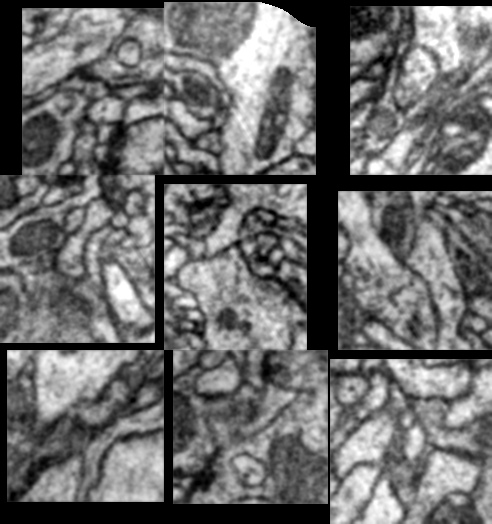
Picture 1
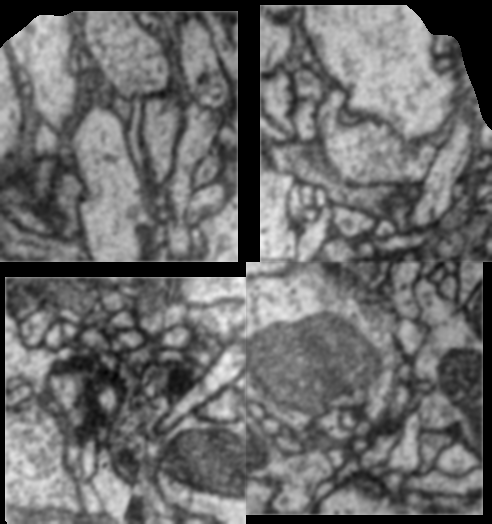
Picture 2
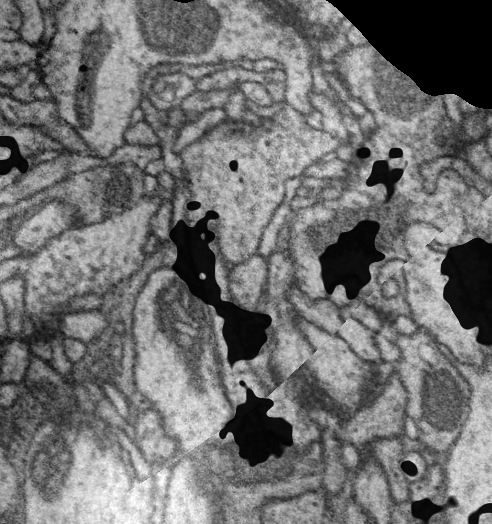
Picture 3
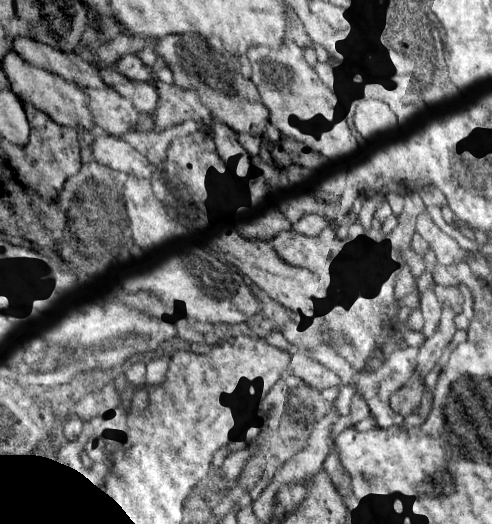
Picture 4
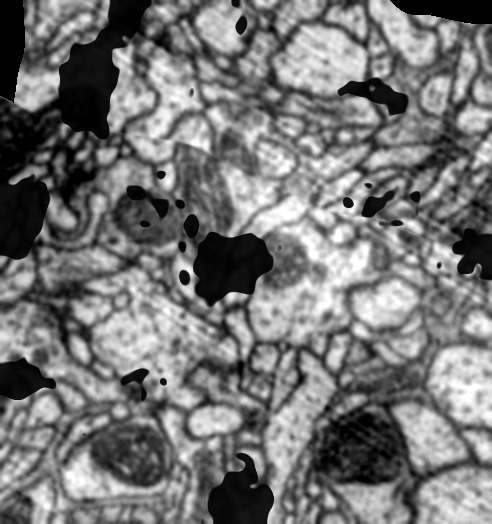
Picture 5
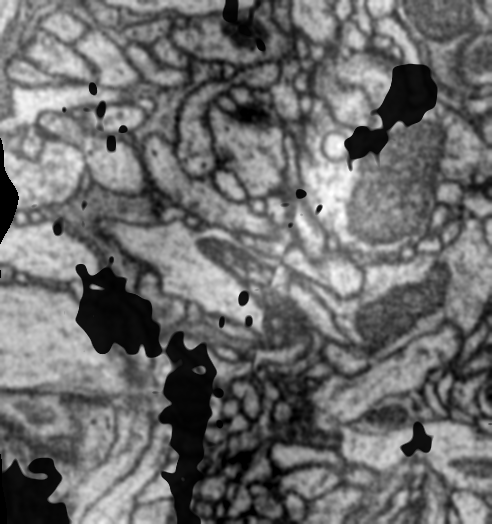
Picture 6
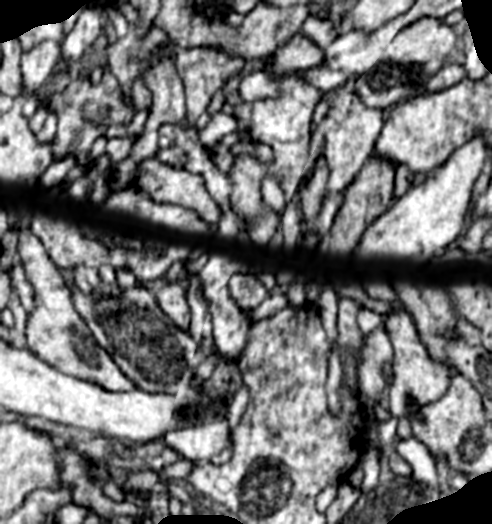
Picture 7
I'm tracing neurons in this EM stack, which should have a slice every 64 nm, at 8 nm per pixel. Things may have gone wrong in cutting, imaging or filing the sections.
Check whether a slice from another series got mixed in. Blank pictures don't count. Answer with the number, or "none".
5

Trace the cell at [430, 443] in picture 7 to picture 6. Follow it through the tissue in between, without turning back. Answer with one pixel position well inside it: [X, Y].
[149, 520]

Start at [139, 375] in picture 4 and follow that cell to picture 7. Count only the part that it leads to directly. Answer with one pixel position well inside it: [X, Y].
[367, 320]

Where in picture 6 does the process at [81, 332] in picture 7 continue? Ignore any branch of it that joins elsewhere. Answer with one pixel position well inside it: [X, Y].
[343, 400]

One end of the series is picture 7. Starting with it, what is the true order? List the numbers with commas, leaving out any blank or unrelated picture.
7, 2, 6, 1, 3, 4

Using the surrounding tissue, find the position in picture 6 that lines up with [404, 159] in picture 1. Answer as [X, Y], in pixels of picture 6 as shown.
[257, 237]

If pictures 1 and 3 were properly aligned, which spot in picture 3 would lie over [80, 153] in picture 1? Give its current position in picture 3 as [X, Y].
[398, 399]

